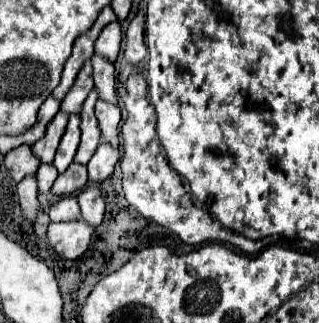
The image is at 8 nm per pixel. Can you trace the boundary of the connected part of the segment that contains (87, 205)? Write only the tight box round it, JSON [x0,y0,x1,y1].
[77,184,105,226]

